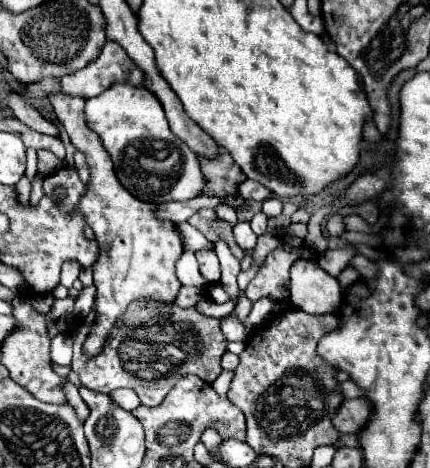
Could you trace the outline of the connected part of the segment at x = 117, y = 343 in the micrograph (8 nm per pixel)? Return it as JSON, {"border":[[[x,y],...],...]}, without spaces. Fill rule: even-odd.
{"border":[[[147,301],[131,303],[129,311],[125,313],[125,325],[111,333],[103,351],[95,359],[82,352],[89,329],[81,325],[80,320],[75,320],[75,325],[71,326],[71,334],[74,336],[71,367],[79,375],[81,383],[97,393],[111,393],[113,389],[127,387],[139,395],[143,405],[155,407],[165,399],[165,395],[181,377],[193,373],[203,381],[213,383],[223,371],[221,357],[227,351],[227,339],[221,333],[221,321],[199,313],[195,307],[181,309],[175,303],[165,305]],[[131,339],[151,345],[143,345],[141,351],[139,345],[131,345]]]}

